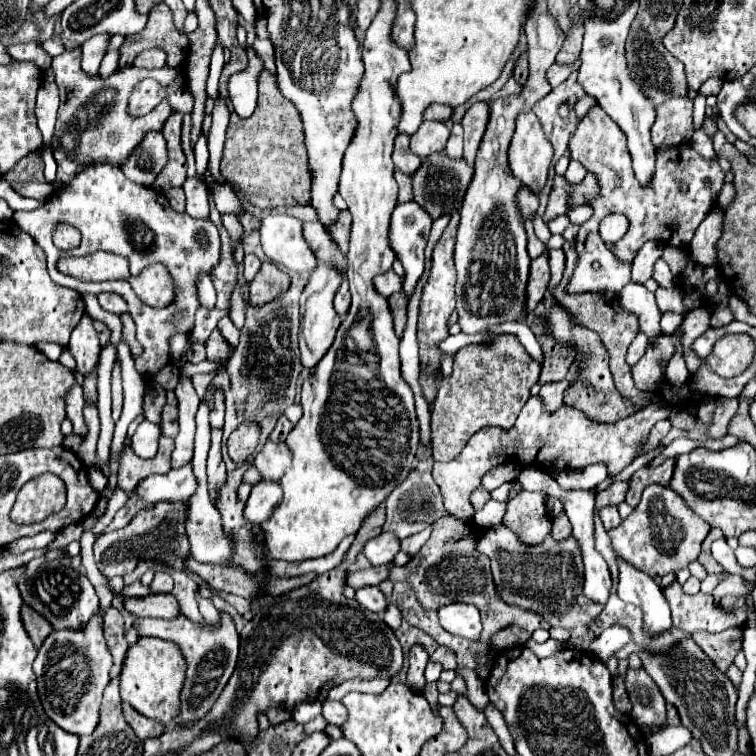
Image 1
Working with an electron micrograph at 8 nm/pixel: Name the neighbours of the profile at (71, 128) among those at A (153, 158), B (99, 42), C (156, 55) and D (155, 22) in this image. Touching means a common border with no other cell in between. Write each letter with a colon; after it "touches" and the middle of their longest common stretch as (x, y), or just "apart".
A: touches (137, 145)
B: touches (88, 74)
C: touches (148, 68)
D: touches (172, 67)

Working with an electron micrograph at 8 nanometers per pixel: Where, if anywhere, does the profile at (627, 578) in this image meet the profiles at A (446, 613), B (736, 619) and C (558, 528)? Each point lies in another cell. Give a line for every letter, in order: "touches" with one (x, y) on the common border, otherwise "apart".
A: apart
B: touches (668, 605)
C: apart

